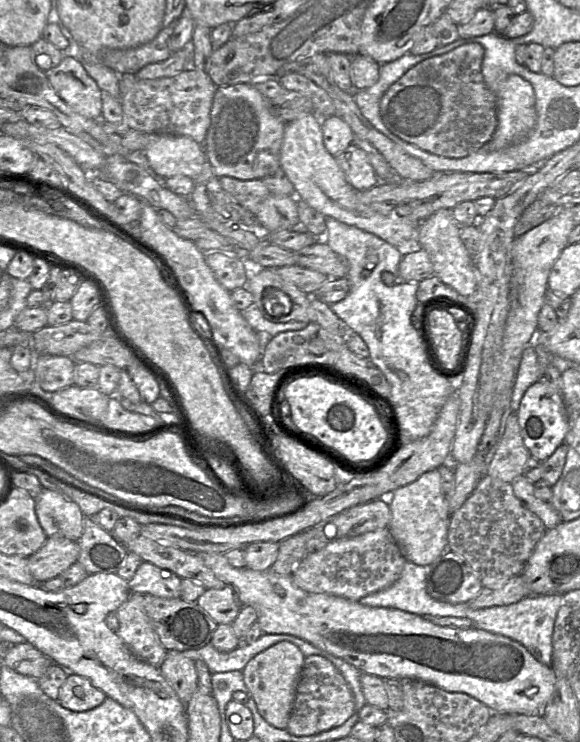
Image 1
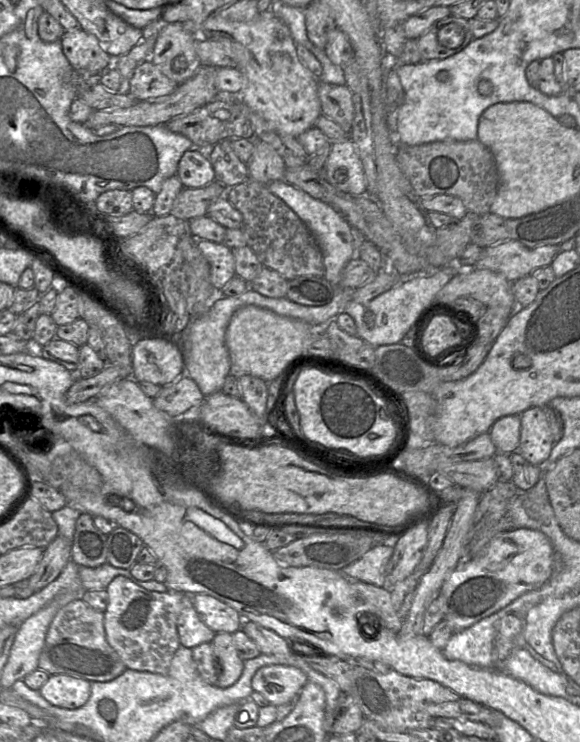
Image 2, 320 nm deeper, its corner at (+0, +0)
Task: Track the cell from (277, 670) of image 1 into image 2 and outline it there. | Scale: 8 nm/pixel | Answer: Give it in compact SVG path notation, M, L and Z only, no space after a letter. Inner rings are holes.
M271 664L255 672L251 685L271 705L278 707L297 697L308 681L307 674L297 667Z

